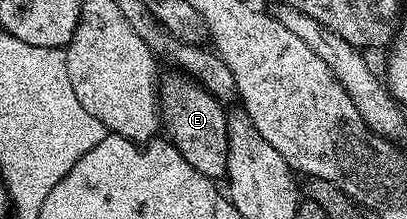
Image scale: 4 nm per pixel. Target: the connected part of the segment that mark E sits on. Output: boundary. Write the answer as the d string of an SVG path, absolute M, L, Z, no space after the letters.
M163 75L158 89L160 120L165 127L166 124L170 127L169 143L181 154L184 162L192 166L192 170L200 170L200 174L215 182L221 181L228 166L227 109L222 109L225 108L223 101L217 100L207 88L196 86L189 76L173 75Z

